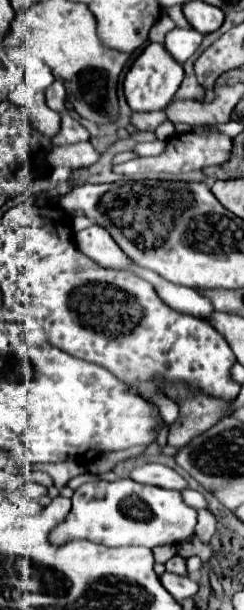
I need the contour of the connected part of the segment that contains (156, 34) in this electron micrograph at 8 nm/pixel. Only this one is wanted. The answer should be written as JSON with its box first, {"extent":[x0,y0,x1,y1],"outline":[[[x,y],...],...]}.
{"extent":[149,17,175,43],"outline":[[[161,17],[153,29],[149,31],[149,41],[157,41],[157,43],[163,43],[163,37],[167,31],[171,31],[175,27],[175,23],[169,19],[169,17]]]}

